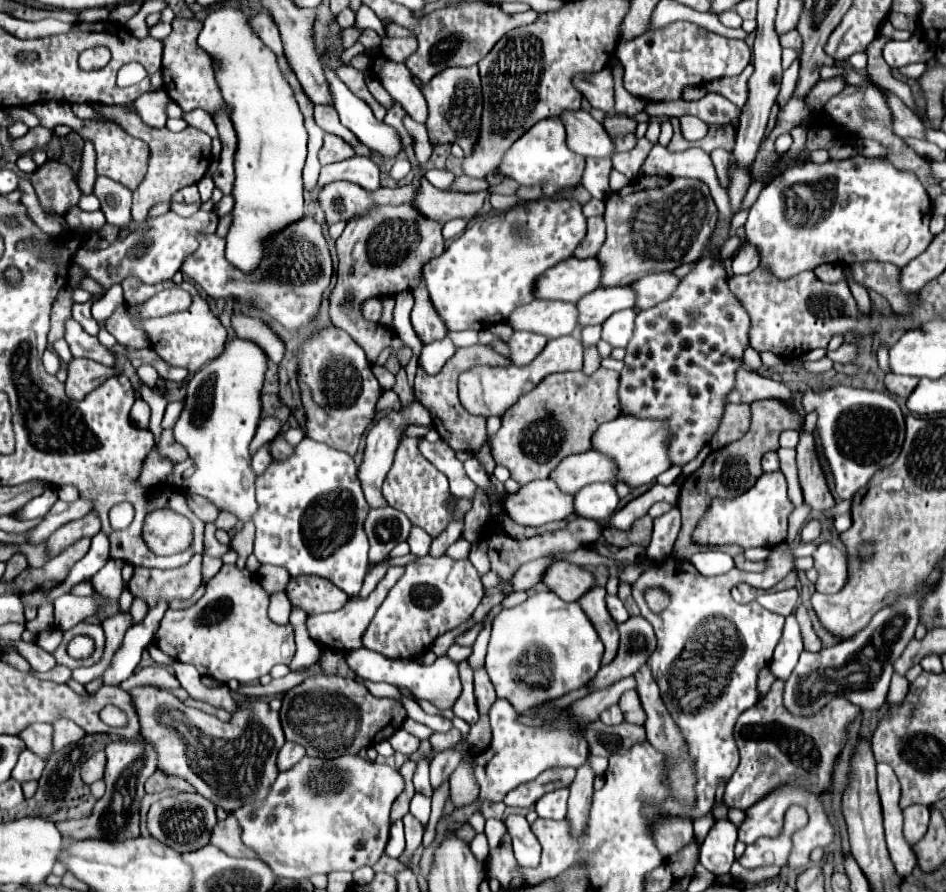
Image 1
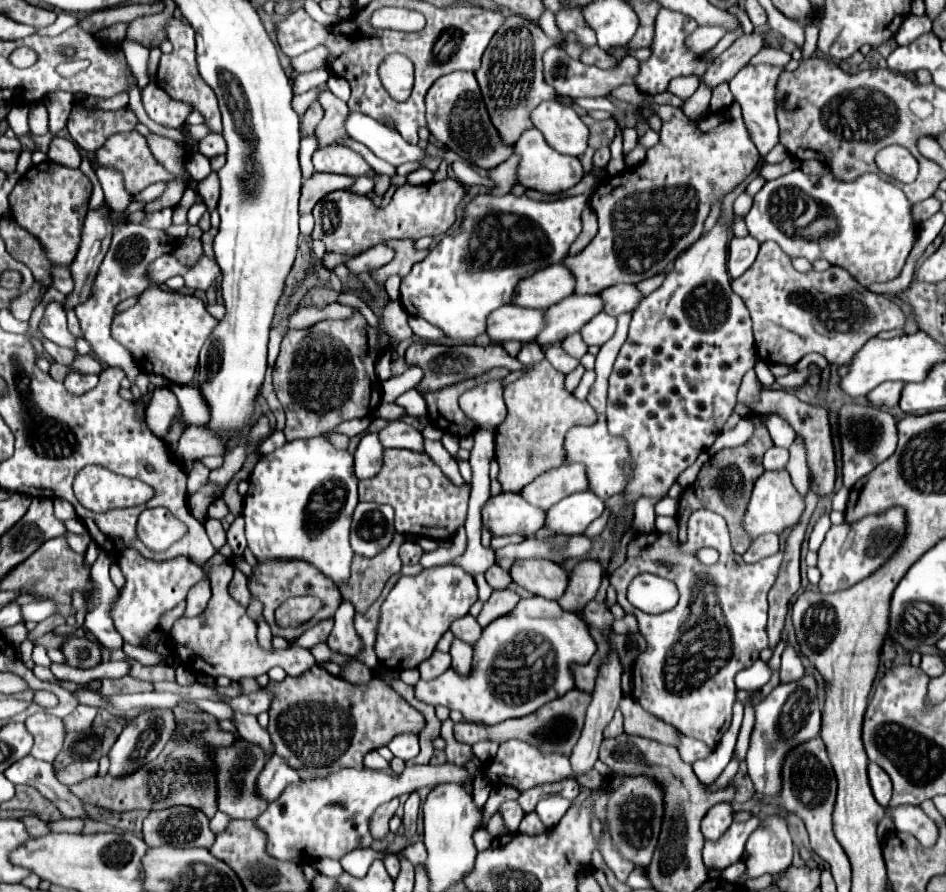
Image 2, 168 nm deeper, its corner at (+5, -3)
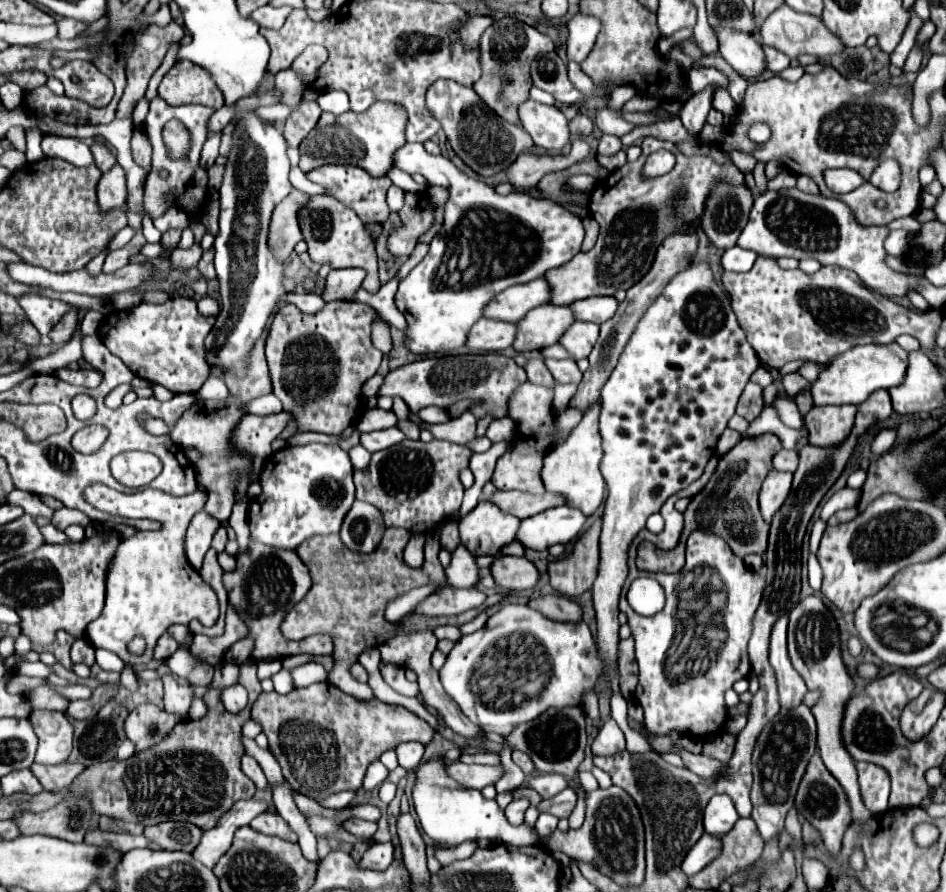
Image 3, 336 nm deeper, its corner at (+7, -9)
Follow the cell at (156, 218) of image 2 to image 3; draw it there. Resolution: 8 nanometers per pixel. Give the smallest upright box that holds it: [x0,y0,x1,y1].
[110,226,136,250]

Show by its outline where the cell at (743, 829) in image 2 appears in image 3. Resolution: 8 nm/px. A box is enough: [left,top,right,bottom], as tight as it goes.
[682,834,720,876]

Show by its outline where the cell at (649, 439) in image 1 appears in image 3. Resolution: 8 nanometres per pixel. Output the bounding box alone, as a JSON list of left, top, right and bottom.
[542,400,606,514]

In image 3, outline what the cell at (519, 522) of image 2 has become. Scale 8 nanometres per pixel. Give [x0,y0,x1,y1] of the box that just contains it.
[458,500,520,556]

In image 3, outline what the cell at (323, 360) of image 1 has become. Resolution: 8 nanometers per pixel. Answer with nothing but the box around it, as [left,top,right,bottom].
[266,302,382,434]

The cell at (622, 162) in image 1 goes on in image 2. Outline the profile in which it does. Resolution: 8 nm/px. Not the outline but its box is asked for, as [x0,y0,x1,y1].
[623,128,638,154]

